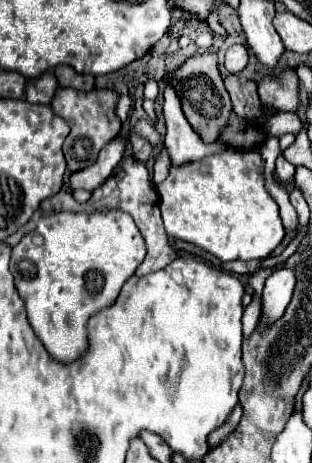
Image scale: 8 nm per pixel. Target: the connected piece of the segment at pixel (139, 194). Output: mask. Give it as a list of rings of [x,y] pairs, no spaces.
[[[125,159],[121,163],[119,171],[113,177],[109,177],[103,185],[93,189],[91,199],[87,203],[83,203],[83,205],[73,199],[69,189],[59,191],[55,197],[51,197],[51,199],[47,199],[43,203],[45,213],[51,213],[51,211],[53,213],[59,213],[59,211],[89,211],[89,213],[101,211],[101,213],[105,213],[105,209],[121,209],[121,211],[129,213],[135,219],[135,225],[139,227],[139,231],[141,231],[141,235],[143,235],[143,239],[147,243],[147,257],[137,267],[137,271],[135,271],[137,277],[145,277],[145,275],[149,275],[153,271],[159,271],[159,269],[167,267],[173,259],[177,259],[177,253],[169,245],[169,237],[167,237],[167,233],[163,229],[163,221],[161,221],[161,213],[159,213],[159,197],[157,197],[155,187],[149,181],[149,171],[147,171],[147,167],[143,163],[139,163],[135,159]]]

